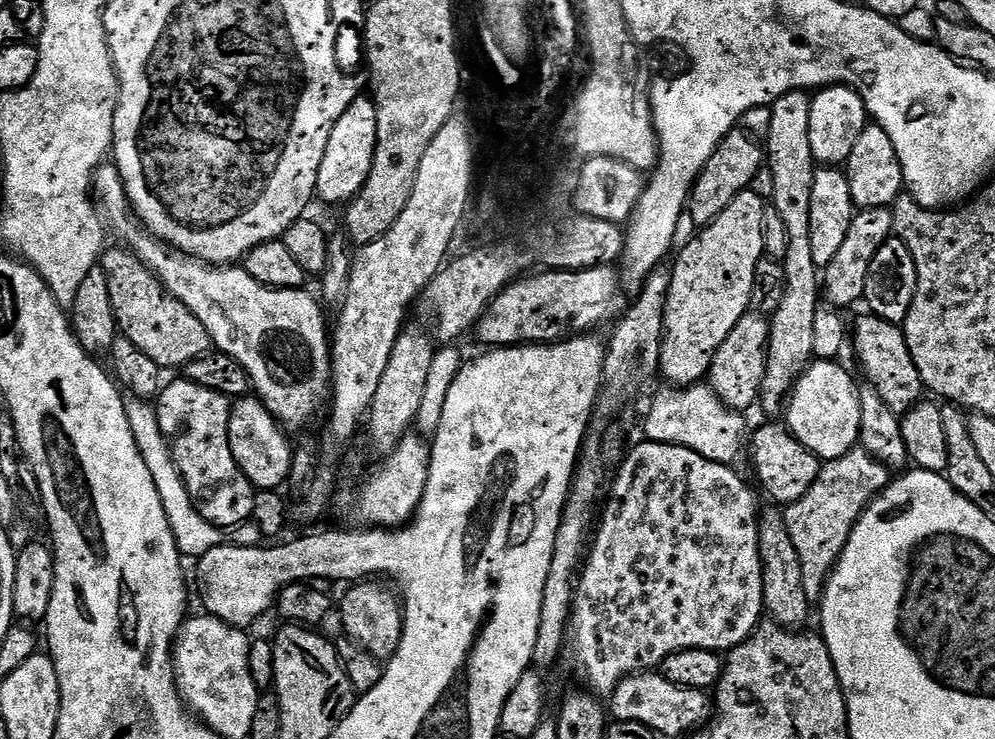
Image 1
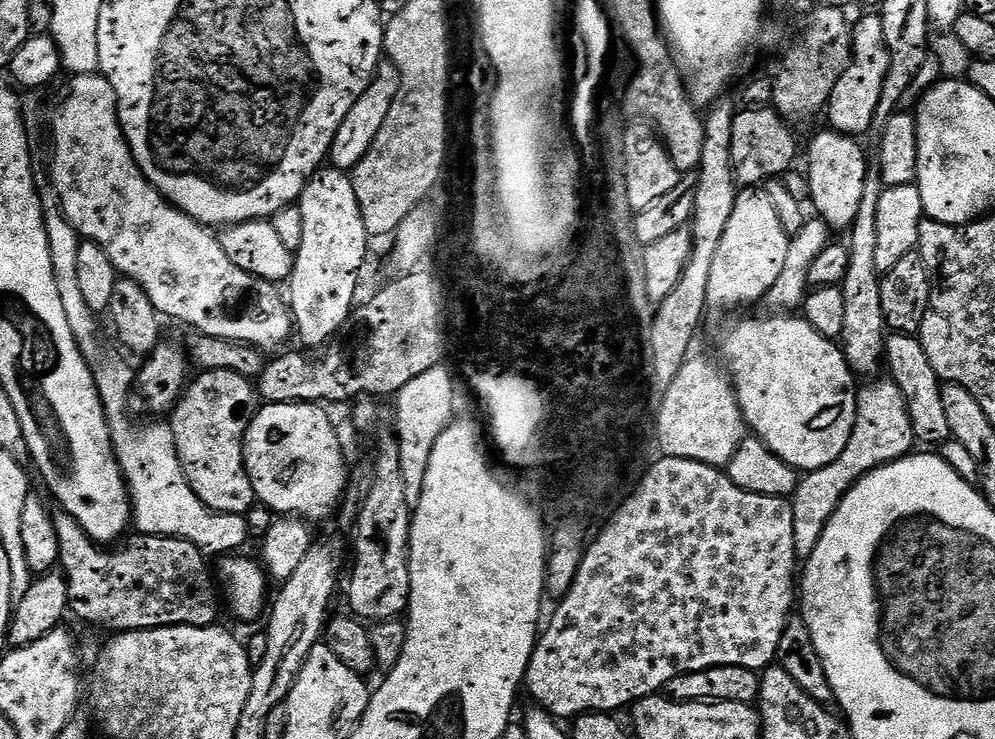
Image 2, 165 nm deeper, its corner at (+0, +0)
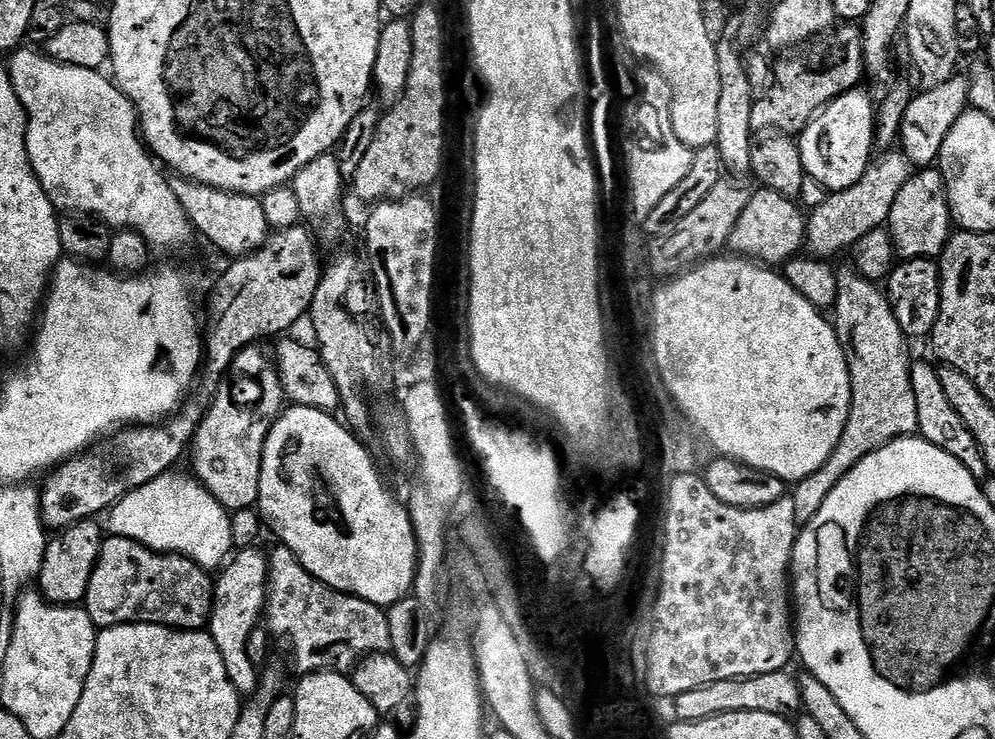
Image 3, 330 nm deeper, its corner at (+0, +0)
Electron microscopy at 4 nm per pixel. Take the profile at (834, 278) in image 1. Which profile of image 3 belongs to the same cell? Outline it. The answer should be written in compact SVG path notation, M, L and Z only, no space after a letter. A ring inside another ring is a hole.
M935 167L913 171L909 180L898 190L886 227L892 236L895 255L900 260L931 260L939 257L954 231L943 174Z

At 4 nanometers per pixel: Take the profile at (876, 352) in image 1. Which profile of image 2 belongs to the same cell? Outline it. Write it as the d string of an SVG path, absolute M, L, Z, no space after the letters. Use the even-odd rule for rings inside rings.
M892 334L884 345L886 368L890 378L895 381L898 390L902 390L902 398L906 398L906 406L910 410L910 422L914 426L914 434L922 445L939 446L952 435L950 422L946 422L946 410L942 406L940 389L942 382L934 374L934 366L930 366L930 358L926 358L926 350L922 350L919 339L912 334Z

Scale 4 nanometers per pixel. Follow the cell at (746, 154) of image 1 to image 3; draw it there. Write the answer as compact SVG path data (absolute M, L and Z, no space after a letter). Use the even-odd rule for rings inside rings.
M856 22L837 23L811 46L801 47L795 54L781 56L784 57L774 64L770 90L752 105L753 129L791 130L799 134L824 105L837 100L842 94L859 89L860 79L866 76L864 33L861 25Z

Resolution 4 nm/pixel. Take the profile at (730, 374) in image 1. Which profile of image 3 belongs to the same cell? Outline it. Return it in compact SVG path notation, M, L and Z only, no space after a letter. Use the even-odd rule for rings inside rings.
M888 150L877 155L866 170L866 174L844 191L829 193L826 200L807 217L805 249L817 259L831 259L842 250L855 247L872 229L883 227L888 220L890 209L898 196L898 190L912 176L914 169L899 150Z

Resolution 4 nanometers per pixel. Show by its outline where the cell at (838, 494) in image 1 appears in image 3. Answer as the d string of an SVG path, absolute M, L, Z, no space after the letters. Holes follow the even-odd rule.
M841 267L838 272L834 327L850 370L852 405L846 430L842 430L834 454L830 454L814 474L795 481L793 488L796 489L791 489L794 518L800 526L812 521L814 514L822 510L822 502L826 502L830 490L834 490L862 458L901 436L915 436L918 432L918 406L914 403L914 386L910 380L914 356L908 353L909 337L905 336L902 326L898 326L898 318L894 318L887 295L881 289L879 292L873 281L848 268Z

